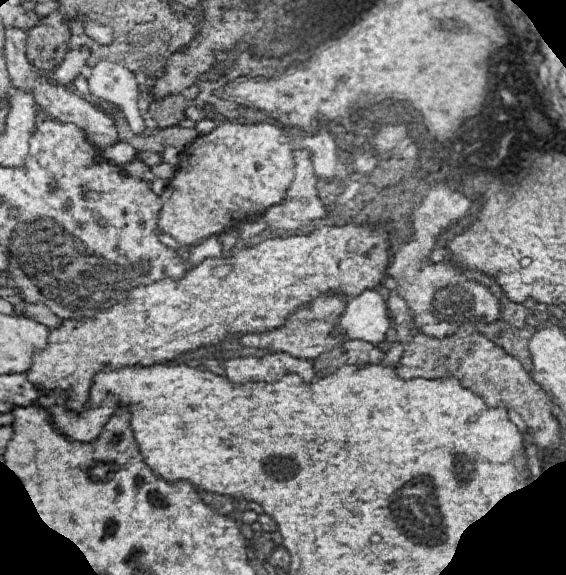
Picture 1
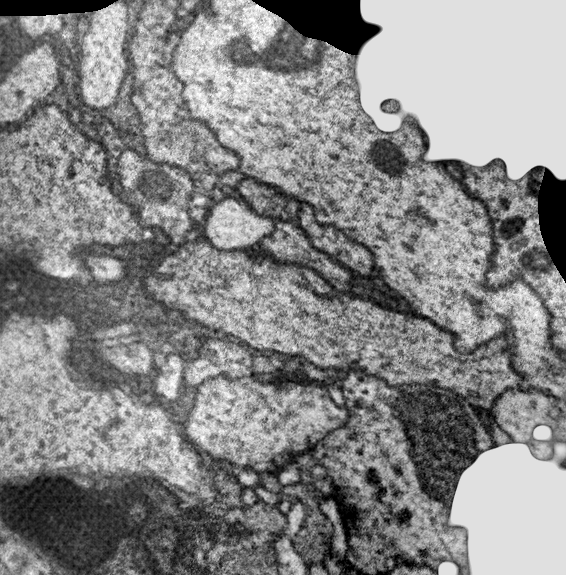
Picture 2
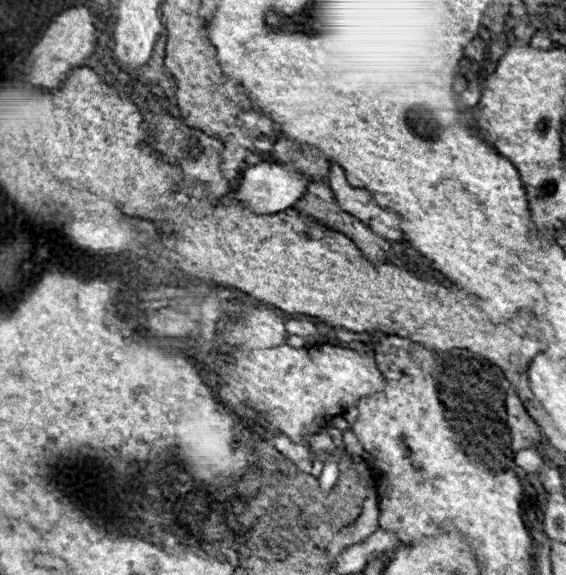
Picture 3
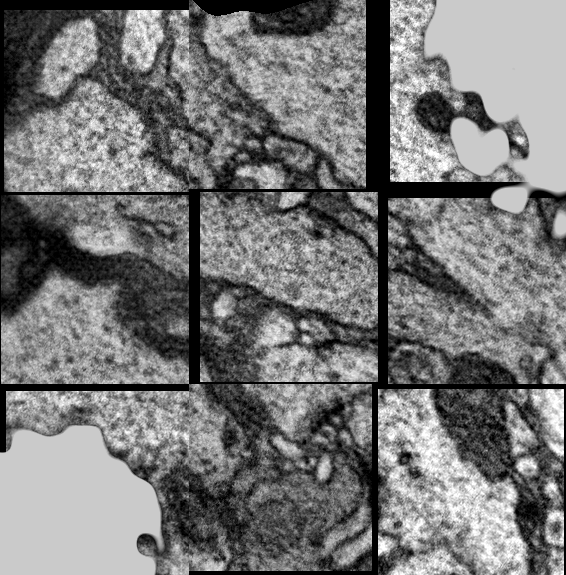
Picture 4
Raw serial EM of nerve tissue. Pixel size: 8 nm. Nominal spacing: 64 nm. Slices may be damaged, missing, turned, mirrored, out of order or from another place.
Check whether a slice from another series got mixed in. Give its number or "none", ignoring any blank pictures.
none

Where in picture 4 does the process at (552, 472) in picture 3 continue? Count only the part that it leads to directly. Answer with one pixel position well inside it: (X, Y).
(551, 490)

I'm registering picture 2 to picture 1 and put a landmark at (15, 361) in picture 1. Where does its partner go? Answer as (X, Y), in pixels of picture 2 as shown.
(535, 399)

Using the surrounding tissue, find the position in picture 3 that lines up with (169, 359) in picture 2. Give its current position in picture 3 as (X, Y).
(201, 322)

